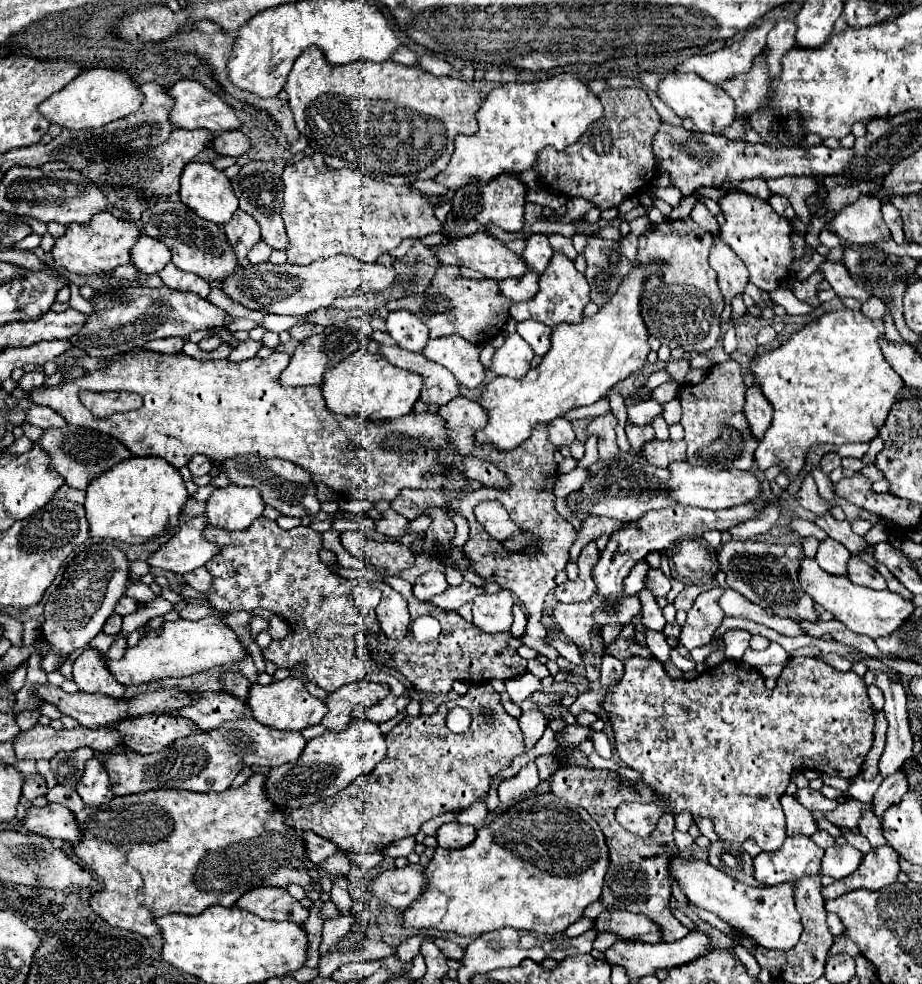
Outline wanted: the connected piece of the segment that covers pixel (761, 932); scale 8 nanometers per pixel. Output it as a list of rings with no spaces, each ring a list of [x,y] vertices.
[[[681,855],[669,857],[669,879],[679,883],[679,887],[693,905],[715,913],[731,927],[755,939],[757,945],[763,945],[767,949],[789,951],[797,945],[801,937],[803,925],[795,909],[795,881],[785,881],[773,887],[749,887],[733,879],[731,875],[725,875],[723,871],[715,869],[707,861]]]

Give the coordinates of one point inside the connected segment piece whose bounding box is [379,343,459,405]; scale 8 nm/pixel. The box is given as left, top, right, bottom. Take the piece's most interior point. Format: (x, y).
(439, 388)

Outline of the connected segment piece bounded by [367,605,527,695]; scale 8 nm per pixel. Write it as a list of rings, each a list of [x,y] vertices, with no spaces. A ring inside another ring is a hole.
[[[433,605],[431,617],[441,623],[441,635],[431,643],[419,643],[411,633],[405,635],[401,641],[389,639],[383,631],[367,633],[367,649],[371,651],[373,659],[381,665],[397,669],[403,677],[411,681],[411,687],[415,691],[447,695],[451,691],[453,681],[465,681],[469,685],[475,685],[491,679],[507,681],[525,673],[527,661],[521,659],[517,649],[511,649],[507,643],[513,637],[511,631],[485,633],[471,621],[465,621],[455,611],[443,611]]]

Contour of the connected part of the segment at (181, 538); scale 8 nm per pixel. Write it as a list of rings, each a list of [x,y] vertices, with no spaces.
[[[205,515],[189,519],[163,547],[159,547],[147,563],[157,569],[171,573],[189,573],[205,565],[213,555],[217,555],[217,545],[209,543],[201,531],[205,529]]]

